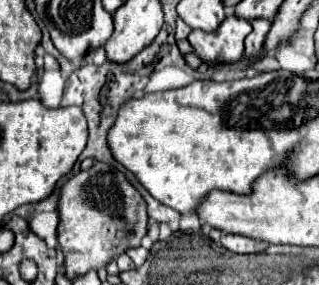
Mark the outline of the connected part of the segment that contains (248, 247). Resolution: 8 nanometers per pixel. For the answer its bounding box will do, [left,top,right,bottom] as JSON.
[222,235,268,253]

